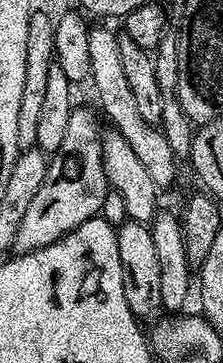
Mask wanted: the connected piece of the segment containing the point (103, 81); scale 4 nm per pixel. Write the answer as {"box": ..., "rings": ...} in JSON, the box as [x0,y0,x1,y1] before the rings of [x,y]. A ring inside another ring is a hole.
{"box":[89,24,178,188],"rings":[[[100,24],[100,27],[89,29],[90,38],[90,86],[96,89],[96,98],[100,101],[99,109],[104,109],[103,117],[108,117],[107,125],[116,130],[130,144],[134,156],[146,168],[146,176],[154,180],[157,188],[168,186],[176,178],[176,165],[178,165],[176,154],[170,148],[170,140],[164,135],[163,129],[157,126],[146,124],[142,120],[138,108],[134,104],[134,96],[130,89],[130,83],[126,81],[126,72],[122,69],[122,54],[117,35],[112,35],[107,30],[107,25]]]}

